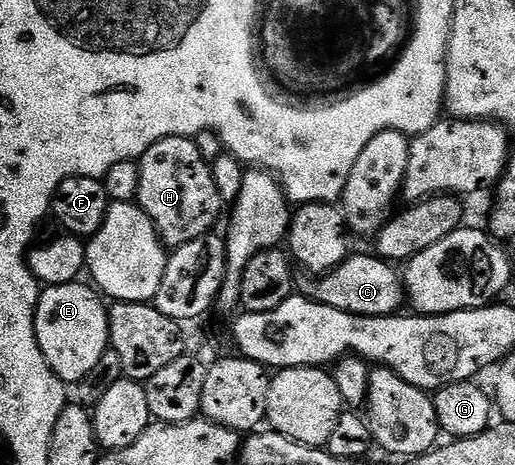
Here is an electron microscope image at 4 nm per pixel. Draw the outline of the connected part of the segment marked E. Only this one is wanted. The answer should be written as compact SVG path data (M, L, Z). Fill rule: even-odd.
M73 281L67 285L51 285L41 290L38 309L34 312L36 339L50 370L61 381L76 383L96 367L100 355L110 348L110 314L108 305L97 288Z

